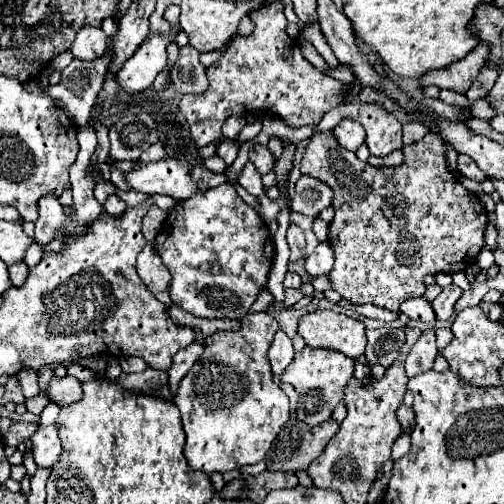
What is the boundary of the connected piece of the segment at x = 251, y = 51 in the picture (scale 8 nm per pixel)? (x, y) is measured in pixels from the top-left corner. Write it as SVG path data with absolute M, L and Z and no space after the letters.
M274 3L268 7L262 7L250 17L256 23L256 29L250 37L234 37L224 55L206 69L210 87L202 95L184 95L180 97L180 111L186 115L186 121L190 125L192 139L198 145L210 145L214 141L222 139L222 123L234 115L234 113L272 113L280 117L288 127L304 127L310 123L320 123L324 113L328 113L332 107L340 103L340 87L344 87L342 81L336 81L332 77L322 75L316 67L312 67L300 53L298 41L290 39L286 35L286 17L282 13L282 3Z

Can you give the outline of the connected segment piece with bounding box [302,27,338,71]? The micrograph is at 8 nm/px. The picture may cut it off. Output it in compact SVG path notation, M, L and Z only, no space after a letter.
M304 27L304 33L302 33L302 35L304 35L306 41L310 41L310 43L316 47L316 51L318 51L318 53L322 55L322 59L326 61L328 69L334 71L334 69L338 67L338 59L332 55L332 49L328 47L328 43L326 43L320 27Z

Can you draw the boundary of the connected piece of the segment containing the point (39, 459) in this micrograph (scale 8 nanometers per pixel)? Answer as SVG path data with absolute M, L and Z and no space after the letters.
M56 425L38 429L32 435L32 457L36 467L52 467L60 455L60 437L56 437Z

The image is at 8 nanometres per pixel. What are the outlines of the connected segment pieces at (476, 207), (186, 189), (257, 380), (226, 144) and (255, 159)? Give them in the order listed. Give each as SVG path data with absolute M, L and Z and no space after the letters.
M316 133L304 153L300 171L310 175L334 191L334 219L330 223L328 243L334 249L334 267L328 273L330 285L354 305L372 303L390 311L398 311L400 303L410 297L424 295L424 277L430 273L458 273L474 265L476 255L484 247L484 231L488 225L486 209L480 199L464 189L450 173L446 161L446 145L428 133L424 139L404 147L404 161L396 167L372 166L360 161L352 151L344 151L332 133Z
M162 159L162 161L156 161L156 163L148 163L148 165L138 163L134 171L126 173L126 179L132 185L132 189L136 189L136 191L142 191L142 193L148 193L148 195L154 195L154 193L170 195L176 201L184 201L184 199L192 197L196 191L208 191L216 185L222 185L226 181L226 175L224 173L212 173L202 165L180 163L176 159Z
M248 313L240 323L240 331L226 331L206 337L208 347L202 359L194 363L194 367L186 373L186 377L178 385L178 391L174 393L174 405L182 413L182 425L186 431L184 457L194 471L202 471L206 475L226 473L236 467L262 461L272 441L290 417L288 397L274 383L268 361L268 349L274 341L276 331L280 329L278 321L268 313Z
M224 139L224 141L216 147L216 155L222 157L222 159L226 161L226 165L232 165L234 159L236 159L236 155L238 155L238 145L236 145L234 141Z
M256 143L256 145L250 149L250 161L256 165L256 169L258 169L262 175L266 175L268 171L272 171L272 163L274 163L276 159L274 159L274 155L268 151L266 145Z

